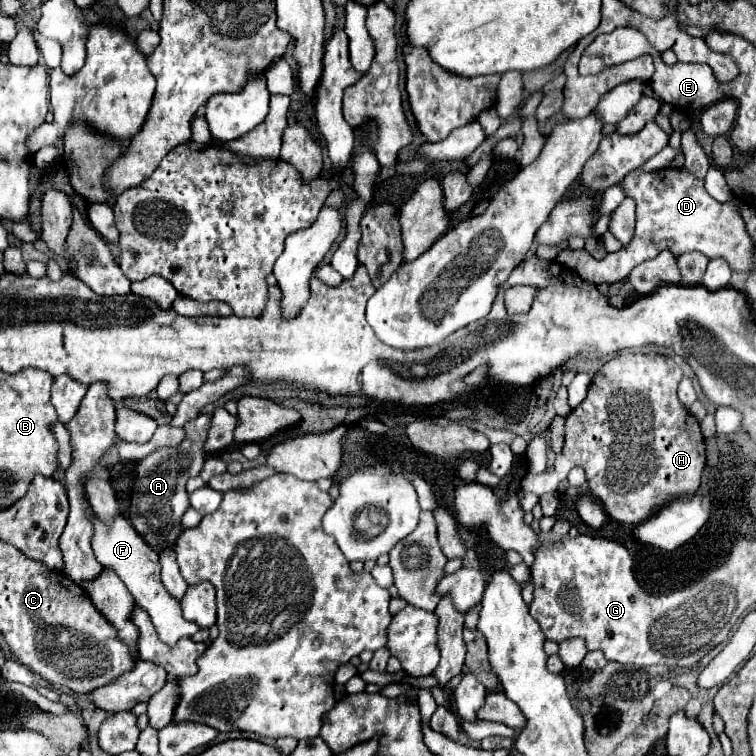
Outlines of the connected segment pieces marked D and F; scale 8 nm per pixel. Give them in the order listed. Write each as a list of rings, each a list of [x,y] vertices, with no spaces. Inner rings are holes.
[[[662,168],[654,172],[634,170],[622,180],[622,190],[626,198],[632,198],[636,202],[636,228],[632,242],[620,252],[608,254],[604,260],[594,260],[585,249],[565,249],[556,258],[562,266],[574,268],[580,278],[588,282],[614,284],[626,280],[634,266],[658,256],[658,252],[662,250],[670,250],[674,256],[696,250],[706,254],[708,258],[722,256],[726,262],[730,262],[732,270],[750,272],[754,242],[748,236],[744,220],[740,216],[740,206],[744,206],[742,200],[714,200],[706,192],[704,182],[692,176],[686,168]]]
[[[90,512],[88,518],[92,520],[92,526],[94,526],[92,550],[94,550],[96,560],[102,564],[104,570],[112,570],[120,576],[120,580],[126,584],[126,588],[134,596],[134,602],[148,612],[160,640],[164,640],[166,644],[172,646],[172,644],[176,644],[178,638],[192,638],[198,632],[198,626],[192,622],[186,622],[182,618],[180,602],[176,602],[166,592],[166,588],[160,580],[158,554],[154,550],[148,550],[148,546],[144,546],[144,540],[136,534],[136,530],[132,530],[132,526],[124,520],[122,514],[118,514],[112,520],[112,524],[102,522],[94,512]]]

